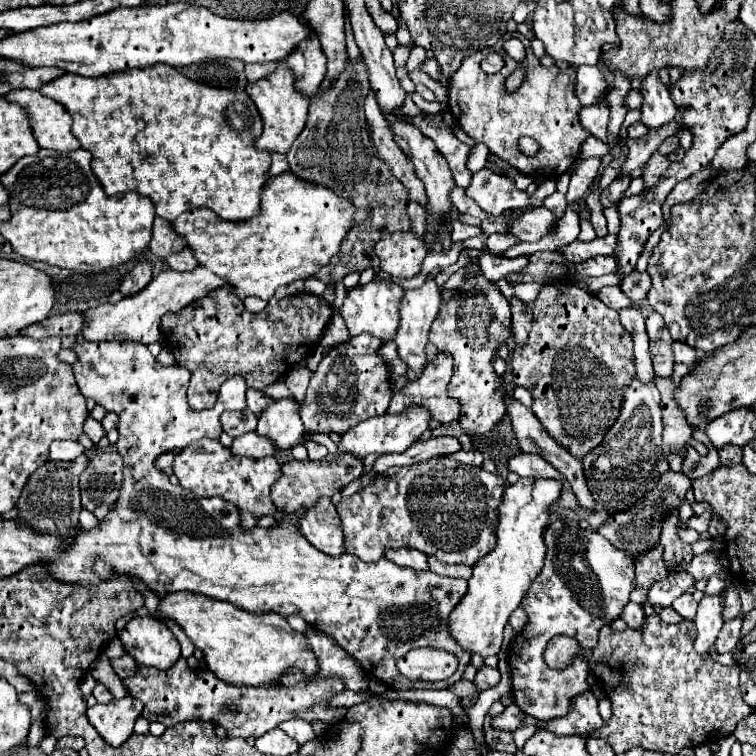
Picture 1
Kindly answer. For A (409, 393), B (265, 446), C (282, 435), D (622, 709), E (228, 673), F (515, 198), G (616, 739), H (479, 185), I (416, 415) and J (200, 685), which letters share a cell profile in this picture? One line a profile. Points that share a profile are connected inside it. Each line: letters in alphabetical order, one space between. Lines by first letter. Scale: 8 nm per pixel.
A
B
C
D G
E
F H
I
J

